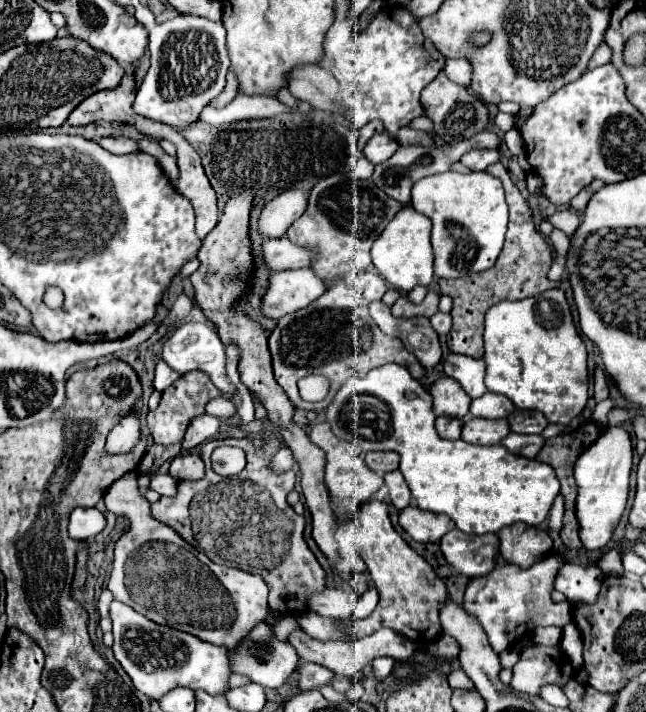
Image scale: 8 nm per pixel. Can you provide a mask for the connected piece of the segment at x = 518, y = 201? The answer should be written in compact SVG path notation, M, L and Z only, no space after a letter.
M495 163L487 169L493 177L501 179L507 205L509 205L509 229L505 237L503 251L495 263L493 269L487 269L485 273L475 273L473 277L461 277L461 279L439 279L441 293L453 297L453 327L447 335L447 347L451 353L469 355L473 359L483 359L483 317L489 307L503 299L525 299L533 295L541 295L543 291L557 287L557 283L549 281L547 273L551 267L551 249L541 237L541 233L535 229L533 223L533 209L523 199L519 189L511 183L507 169L503 163Z

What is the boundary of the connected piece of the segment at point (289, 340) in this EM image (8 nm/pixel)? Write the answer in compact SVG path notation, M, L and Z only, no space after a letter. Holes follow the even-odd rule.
M373 271L351 273L337 279L315 303L307 305L301 311L285 315L281 317L281 321L277 321L277 327L269 335L273 371L277 383L283 387L283 391L287 393L287 397L295 407L307 411L323 411L329 405L329 401L333 401L337 389L341 389L345 379L357 373L365 375L371 369L387 363L399 363L407 367L415 379L421 379L425 375L425 369L421 367L421 363L413 353L409 357L409 351L405 349L405 345L401 345L401 339L381 333L381 329L377 329L377 323L371 321L369 317L369 303L381 299L385 291L387 285L377 273ZM311 373L319 373L329 379L333 387L333 395L329 395L329 401L307 403L299 397L297 381Z

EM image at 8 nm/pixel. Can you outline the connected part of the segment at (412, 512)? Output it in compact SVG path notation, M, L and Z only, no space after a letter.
M409 505L399 513L399 525L419 543L437 543L445 533L455 529L449 517L425 513L415 505Z

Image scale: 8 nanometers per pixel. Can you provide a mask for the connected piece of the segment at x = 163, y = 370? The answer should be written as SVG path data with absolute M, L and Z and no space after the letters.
M159 361L155 367L155 389L163 391L163 389L167 389L169 383L177 381L179 377L181 377L179 373L175 373L171 367L167 367L163 361Z

